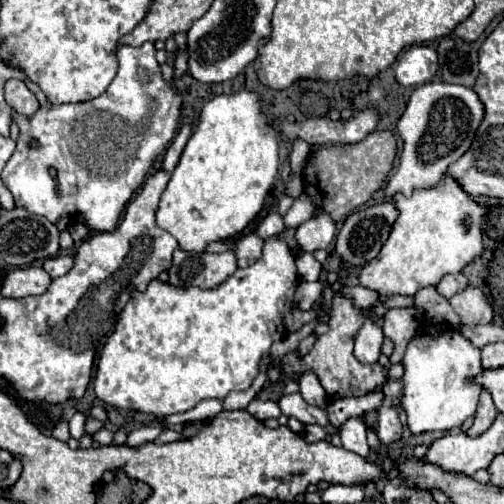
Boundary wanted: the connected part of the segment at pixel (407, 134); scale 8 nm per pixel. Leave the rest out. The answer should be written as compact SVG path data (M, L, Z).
M440 80L416 88L398 120L398 134L404 140L404 150L400 154L400 166L386 186L384 198L392 200L396 192L408 196L416 188L436 186L446 176L446 168L470 148L482 118L484 106L472 88Z

